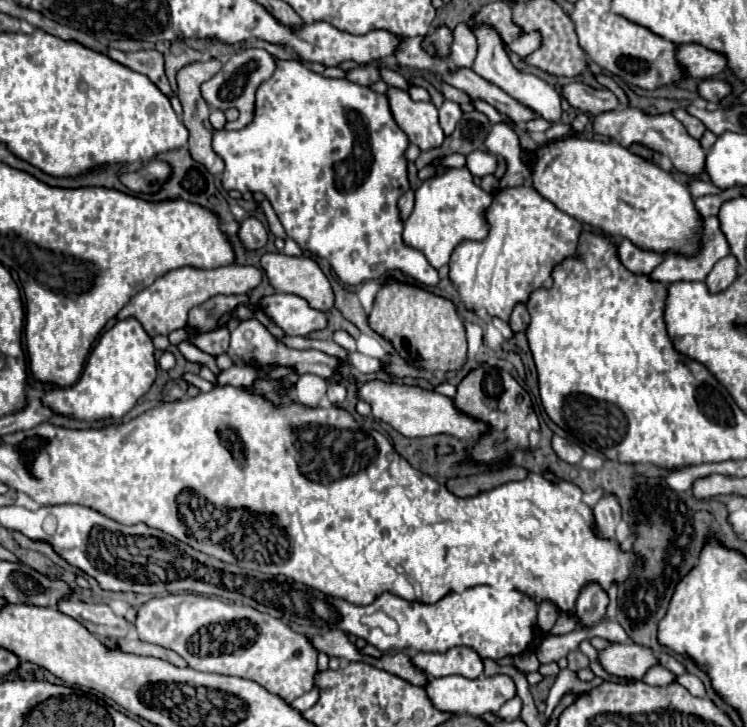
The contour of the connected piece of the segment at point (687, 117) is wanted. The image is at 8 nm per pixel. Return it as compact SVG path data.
M678 108L678 110L674 110L674 116L686 126L686 130L688 130L688 134L690 136L694 136L694 138L702 138L702 134L706 132L706 126L698 120L698 118L694 118L692 114L688 114L688 110L684 110L684 108Z

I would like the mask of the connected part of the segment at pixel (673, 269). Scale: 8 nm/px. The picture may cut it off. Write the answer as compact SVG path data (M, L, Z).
M710 216L702 222L702 234L700 234L700 246L694 256L682 256L682 254L668 254L650 274L652 280L660 280L664 284L672 282L698 282L706 280L712 266L730 254L730 246L720 230L718 218Z

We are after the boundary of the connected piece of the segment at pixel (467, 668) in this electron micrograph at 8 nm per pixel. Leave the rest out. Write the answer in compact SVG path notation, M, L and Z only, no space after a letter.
M468 646L450 648L448 652L442 652L442 654L418 652L412 656L412 664L434 678L452 676L452 674L460 674L464 678L478 678L484 672L482 658L478 656L476 650Z

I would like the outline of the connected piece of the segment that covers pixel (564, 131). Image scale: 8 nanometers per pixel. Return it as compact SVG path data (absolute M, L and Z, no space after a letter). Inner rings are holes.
M558 122L558 124L552 124L550 130L546 130L546 136L550 140L556 140L556 138L562 138L562 136L580 136L582 132L576 132L570 124L564 124L564 122Z

